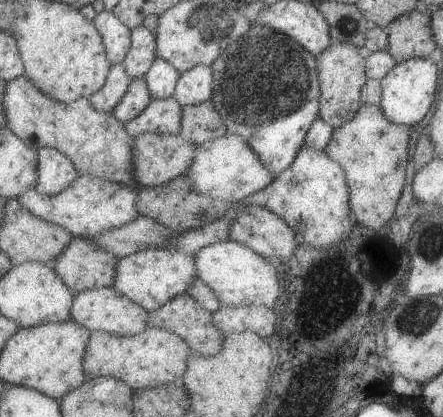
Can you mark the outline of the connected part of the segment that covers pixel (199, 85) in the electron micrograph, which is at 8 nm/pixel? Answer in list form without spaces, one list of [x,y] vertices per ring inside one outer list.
[[[197,65],[183,72],[175,97],[183,106],[195,106],[210,101],[214,97],[216,72],[213,66]]]

